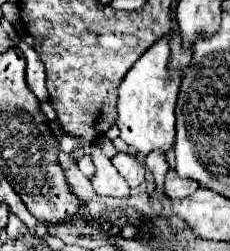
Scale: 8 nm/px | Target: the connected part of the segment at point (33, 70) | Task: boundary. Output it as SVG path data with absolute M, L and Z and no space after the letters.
M24 40L16 44L24 56L26 56L26 82L30 90L36 94L40 102L48 102L48 90L46 90L46 76L44 76L44 64L40 62L40 56L34 48L30 48Z

